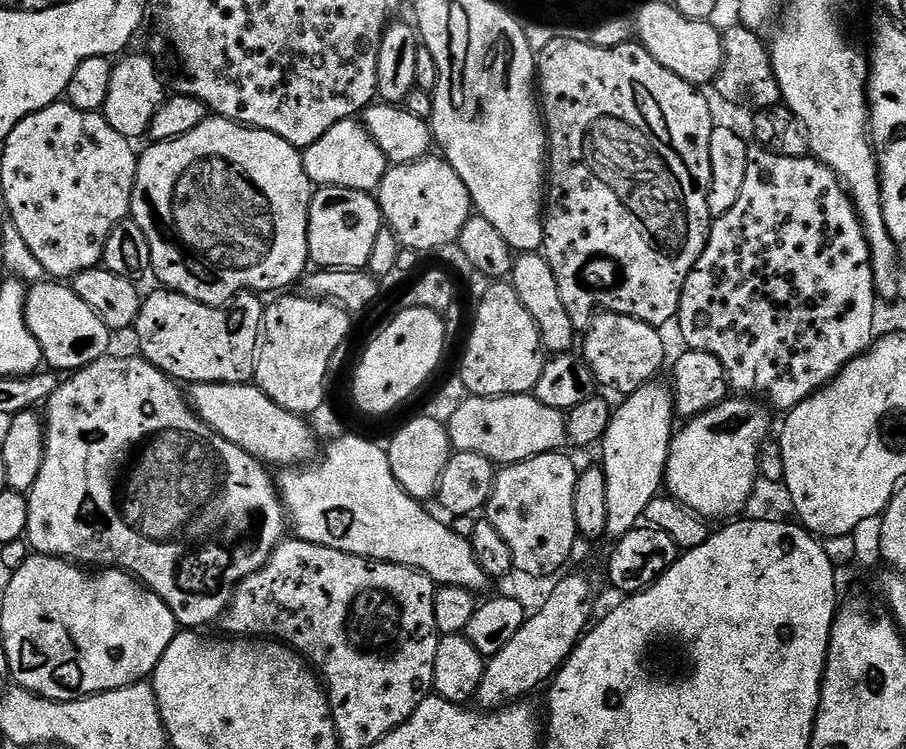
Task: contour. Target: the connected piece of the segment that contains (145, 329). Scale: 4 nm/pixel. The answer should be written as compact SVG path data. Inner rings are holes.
M159 290L160 292L152 292L143 297L140 305L140 313L134 325L134 333L136 332L136 340L140 343L138 348L139 355L148 360L155 366L159 372L164 372L173 380L179 382L184 386L191 386L194 384L246 384L255 377L256 374L256 350L260 343L260 329L264 322L264 310L266 307L265 301L255 292L241 292L240 295L235 296L228 304L203 304L194 298L186 298L177 292L170 292L167 290Z

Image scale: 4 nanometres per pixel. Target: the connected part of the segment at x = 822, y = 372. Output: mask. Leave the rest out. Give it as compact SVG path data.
M752 150L748 154L746 182L742 182L742 194L738 194L738 202L734 202L734 206L725 216L715 217L706 246L698 258L696 267L686 278L686 286L680 299L678 325L680 324L680 336L688 343L685 345L691 351L714 354L714 358L722 362L729 385L735 391L736 388L740 391L737 393L751 394L767 402L773 409L776 407L791 410L806 397L813 396L819 388L825 388L851 360L858 358L872 346L873 311L877 299L868 239L864 237L860 215L856 212L852 199L845 192L840 179L815 158L786 158L775 156L772 152Z

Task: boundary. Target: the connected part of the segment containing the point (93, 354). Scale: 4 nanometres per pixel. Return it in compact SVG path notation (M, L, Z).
M41 282L28 288L26 322L30 326L30 334L34 334L34 338L38 338L38 346L42 346L45 361L53 369L63 370L68 374L109 355L111 348L108 347L114 339L114 333L106 326L106 322L102 322L102 318L98 318L98 314L94 314L94 310L90 310L90 306L86 306L86 302L82 302L75 290L64 282Z

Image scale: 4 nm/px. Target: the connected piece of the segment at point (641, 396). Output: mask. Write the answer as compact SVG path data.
M649 382L642 385L633 396L625 396L613 411L612 421L602 441L604 461L602 467L606 478L606 526L607 535L619 538L641 523L646 506L656 496L661 495L665 487L664 471L668 465L668 455L672 449L674 427L672 420L677 419L676 405L672 402L672 390L667 383Z

